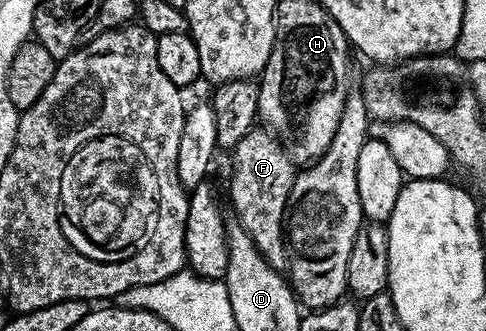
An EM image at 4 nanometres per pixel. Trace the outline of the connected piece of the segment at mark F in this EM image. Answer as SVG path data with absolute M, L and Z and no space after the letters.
M255 127L248 135L244 135L244 139L240 139L240 143L232 151L232 157L234 157L234 174L230 177L230 197L234 200L234 207L238 211L237 220L242 229L248 231L252 243L256 243L266 262L276 270L285 270L288 265L288 206L296 166L283 149L282 142L262 127Z

